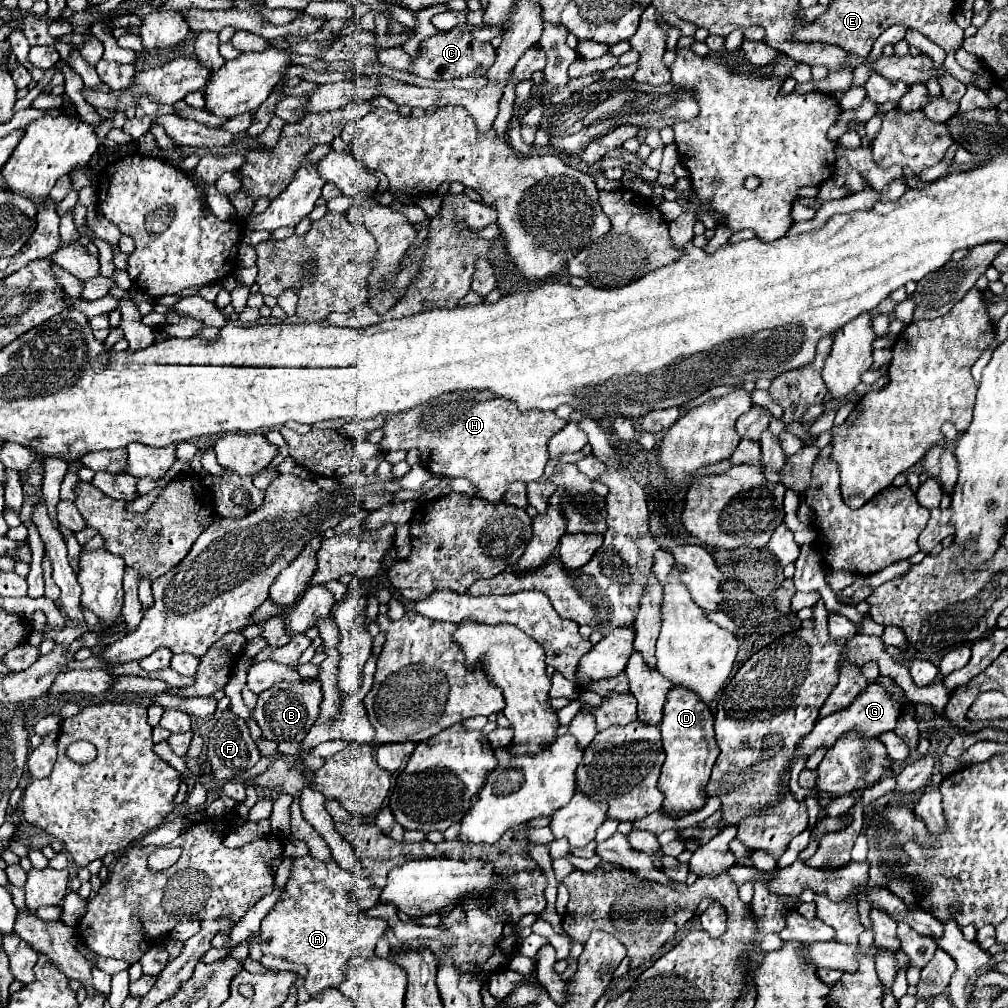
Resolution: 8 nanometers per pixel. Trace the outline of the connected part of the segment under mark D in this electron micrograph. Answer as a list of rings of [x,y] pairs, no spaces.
[[[673,686],[667,694],[661,722],[663,750],[667,754],[659,776],[659,790],[665,800],[661,810],[665,814],[691,814],[705,806],[707,802],[707,782],[711,778],[711,768],[719,756],[719,746],[713,734],[713,714],[691,690]]]

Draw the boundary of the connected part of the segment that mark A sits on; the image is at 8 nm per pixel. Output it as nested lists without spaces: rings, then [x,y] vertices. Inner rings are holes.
[[[313,856],[297,858],[285,892],[261,920],[261,952],[307,966],[309,972],[303,986],[309,996],[337,988],[343,982],[347,960],[351,956],[373,956],[375,944],[387,928],[385,920],[369,918],[357,906],[355,882],[357,876],[339,868],[337,862],[321,862]]]

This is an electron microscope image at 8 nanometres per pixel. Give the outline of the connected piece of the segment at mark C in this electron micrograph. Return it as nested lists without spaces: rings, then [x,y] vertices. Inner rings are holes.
[[[469,22],[457,24],[447,32],[437,32],[433,38],[421,42],[417,58],[413,60],[413,74],[431,80],[449,80],[449,78],[467,78],[467,76],[485,76],[489,66],[495,60],[495,50],[489,42],[479,42],[473,36],[473,26]]]

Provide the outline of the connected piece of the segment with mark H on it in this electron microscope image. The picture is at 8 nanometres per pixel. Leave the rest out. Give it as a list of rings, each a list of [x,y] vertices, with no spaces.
[[[453,392],[437,398],[435,404],[417,406],[403,414],[389,414],[379,448],[383,452],[417,448],[423,468],[431,474],[447,478],[463,476],[477,488],[479,498],[499,502],[509,482],[531,482],[543,476],[547,444],[565,424],[567,420],[559,420],[555,412],[519,412],[515,402],[493,398],[489,392]]]

